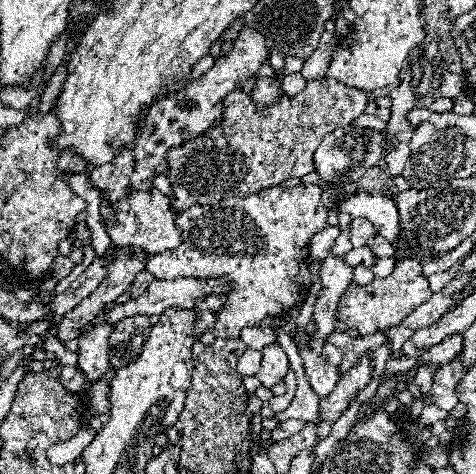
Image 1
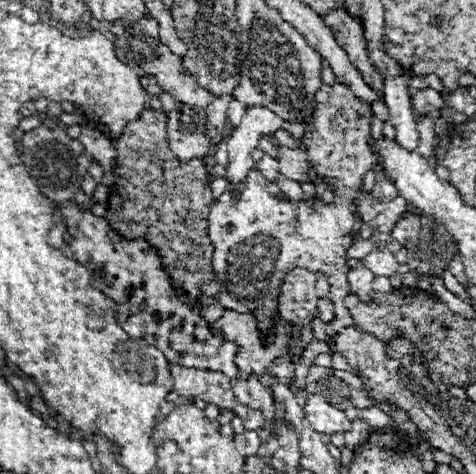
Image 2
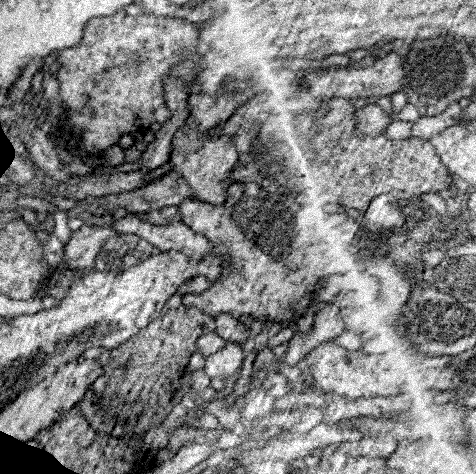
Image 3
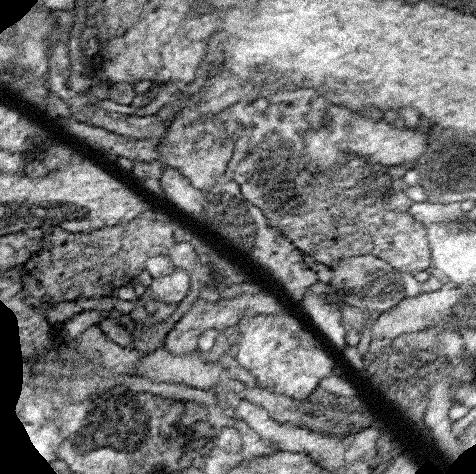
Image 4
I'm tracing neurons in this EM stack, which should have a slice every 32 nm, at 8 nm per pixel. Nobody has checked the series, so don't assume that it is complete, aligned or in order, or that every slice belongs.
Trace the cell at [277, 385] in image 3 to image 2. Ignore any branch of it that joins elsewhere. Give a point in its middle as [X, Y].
[383, 191]

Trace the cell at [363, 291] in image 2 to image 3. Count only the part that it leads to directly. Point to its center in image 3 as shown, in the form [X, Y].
[234, 332]

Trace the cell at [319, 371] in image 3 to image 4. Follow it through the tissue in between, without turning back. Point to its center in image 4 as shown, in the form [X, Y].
[274, 360]

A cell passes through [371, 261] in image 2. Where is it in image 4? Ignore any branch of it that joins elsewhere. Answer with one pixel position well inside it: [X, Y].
[171, 288]

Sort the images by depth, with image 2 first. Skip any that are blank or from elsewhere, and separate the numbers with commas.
2, 4, 1, 3

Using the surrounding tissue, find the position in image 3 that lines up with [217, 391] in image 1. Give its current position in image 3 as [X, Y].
[165, 347]

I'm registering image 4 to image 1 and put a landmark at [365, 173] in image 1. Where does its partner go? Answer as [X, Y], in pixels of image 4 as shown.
[356, 308]

